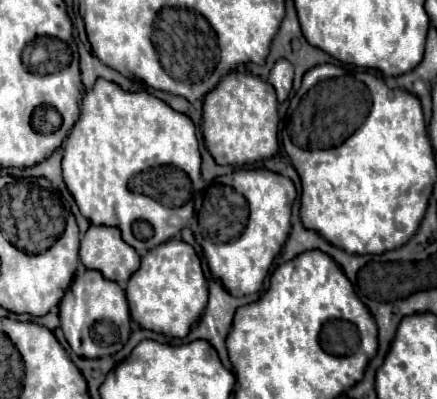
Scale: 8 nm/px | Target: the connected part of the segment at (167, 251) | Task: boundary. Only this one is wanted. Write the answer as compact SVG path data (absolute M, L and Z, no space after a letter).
M172 239L152 249L152 253L146 253L140 269L126 285L126 299L130 305L130 315L140 327L166 337L186 337L192 323L200 319L208 303L208 287L194 247L182 239Z

